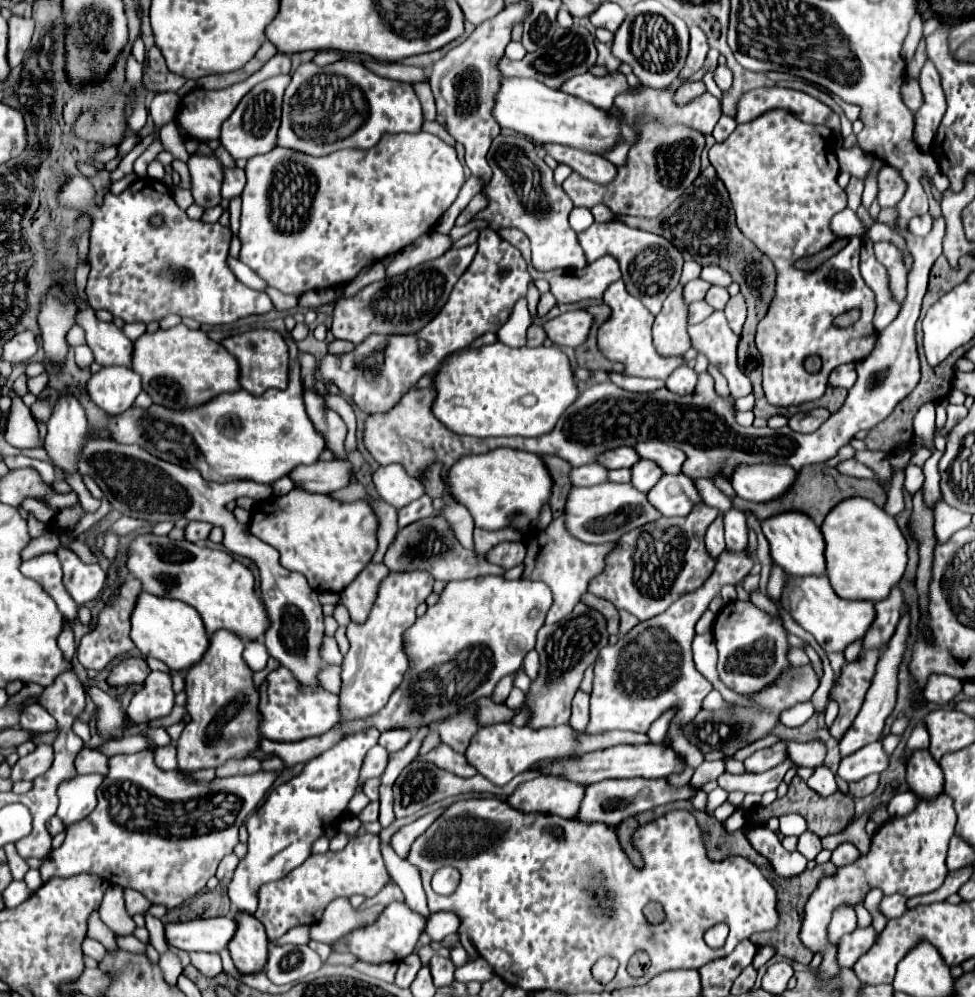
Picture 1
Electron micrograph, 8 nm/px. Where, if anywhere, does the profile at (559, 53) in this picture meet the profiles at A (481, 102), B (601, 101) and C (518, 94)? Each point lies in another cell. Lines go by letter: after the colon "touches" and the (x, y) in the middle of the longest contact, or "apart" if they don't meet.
A: touches (497, 68)
B: touches (571, 78)
C: touches (533, 79)

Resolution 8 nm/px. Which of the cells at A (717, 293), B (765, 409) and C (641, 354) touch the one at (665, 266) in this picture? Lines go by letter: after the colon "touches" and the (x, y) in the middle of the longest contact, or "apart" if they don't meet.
A: apart
B: touches (654, 234)
C: touches (637, 298)

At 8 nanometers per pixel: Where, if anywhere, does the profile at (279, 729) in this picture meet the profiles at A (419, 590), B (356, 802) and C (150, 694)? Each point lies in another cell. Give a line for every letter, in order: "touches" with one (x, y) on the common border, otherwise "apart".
A: touches (338, 708)
B: apart
C: apart

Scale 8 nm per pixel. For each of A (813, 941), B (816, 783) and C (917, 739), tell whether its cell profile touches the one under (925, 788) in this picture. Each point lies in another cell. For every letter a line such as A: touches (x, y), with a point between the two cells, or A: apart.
A: touches (931, 798)
B: apart
C: touches (915, 749)

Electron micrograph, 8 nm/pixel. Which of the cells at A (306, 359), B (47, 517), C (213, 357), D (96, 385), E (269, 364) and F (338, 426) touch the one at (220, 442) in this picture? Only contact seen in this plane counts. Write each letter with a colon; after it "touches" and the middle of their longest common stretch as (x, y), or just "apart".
A: touches (299, 371)
B: apart
C: touches (198, 405)
D: touches (100, 406)
E: touches (274, 387)
F: touches (312, 421)

